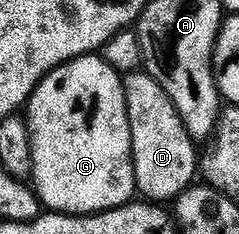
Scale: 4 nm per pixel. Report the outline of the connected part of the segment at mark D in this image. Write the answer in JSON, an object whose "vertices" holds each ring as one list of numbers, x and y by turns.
{"vertices":[[139,69,125,76,122,88,126,94,126,112,130,122,137,194,143,200,158,205,177,201,185,191,190,190,195,182,194,174,200,171,198,151,194,148,197,147,196,141,188,129,184,129,184,121,180,121,176,105,172,105,172,97,168,97,168,93,160,89,160,81,147,75,145,70]]}

